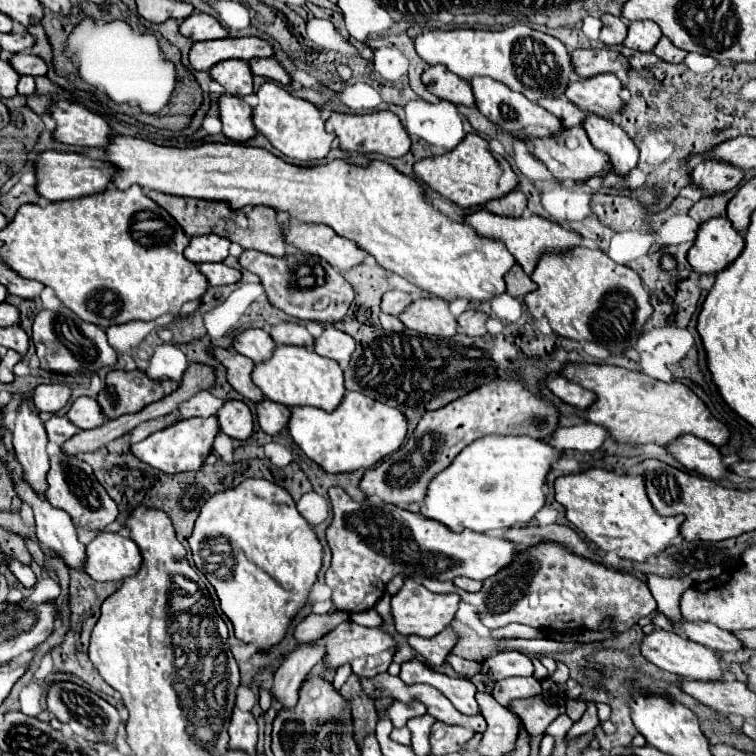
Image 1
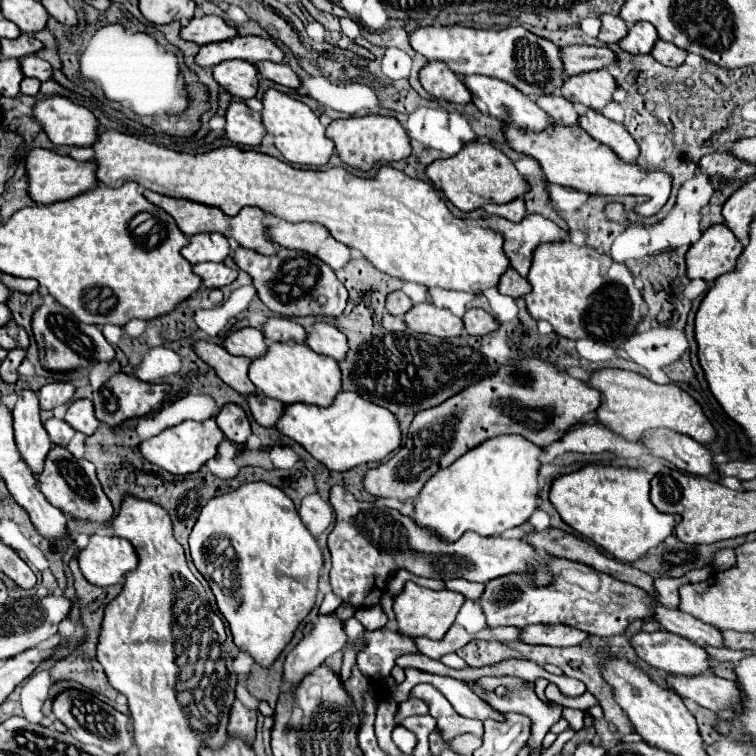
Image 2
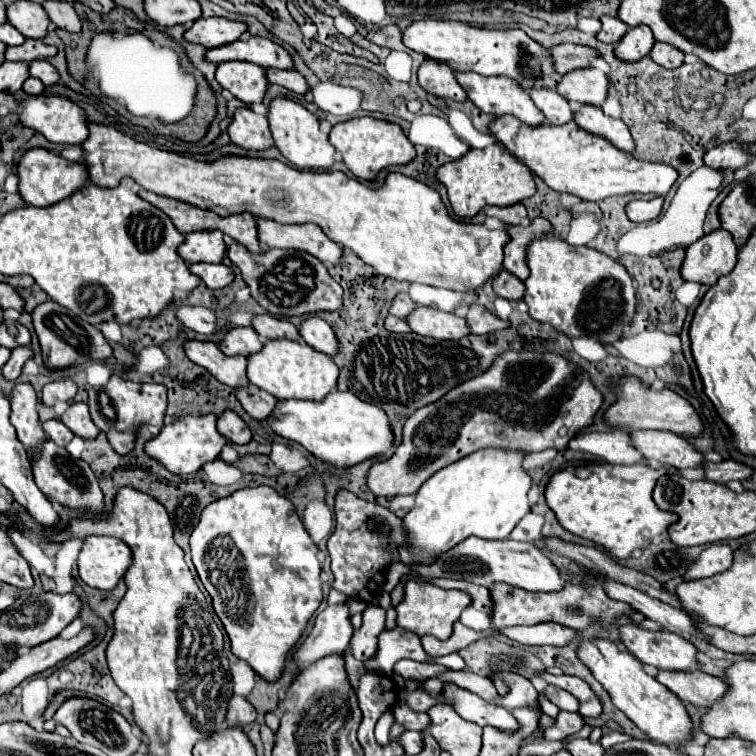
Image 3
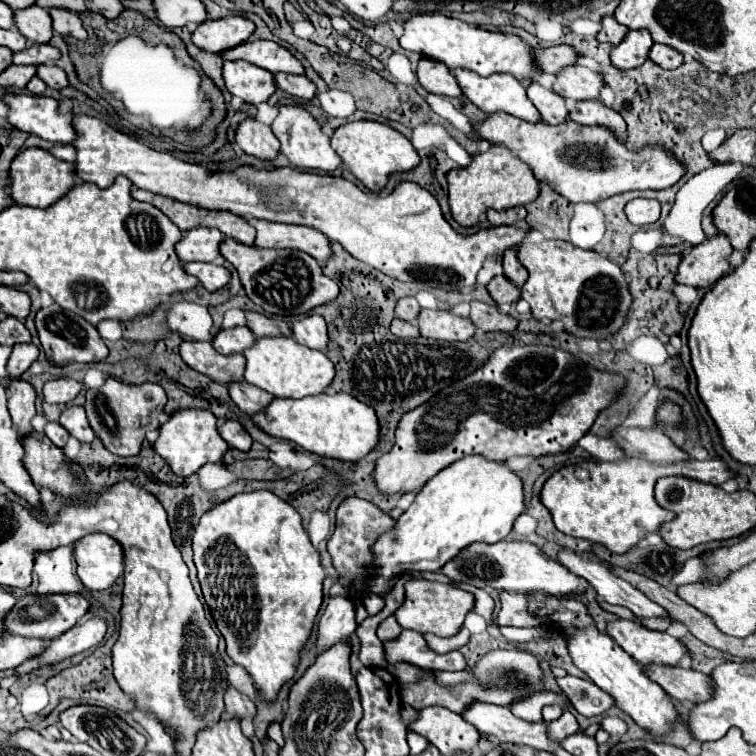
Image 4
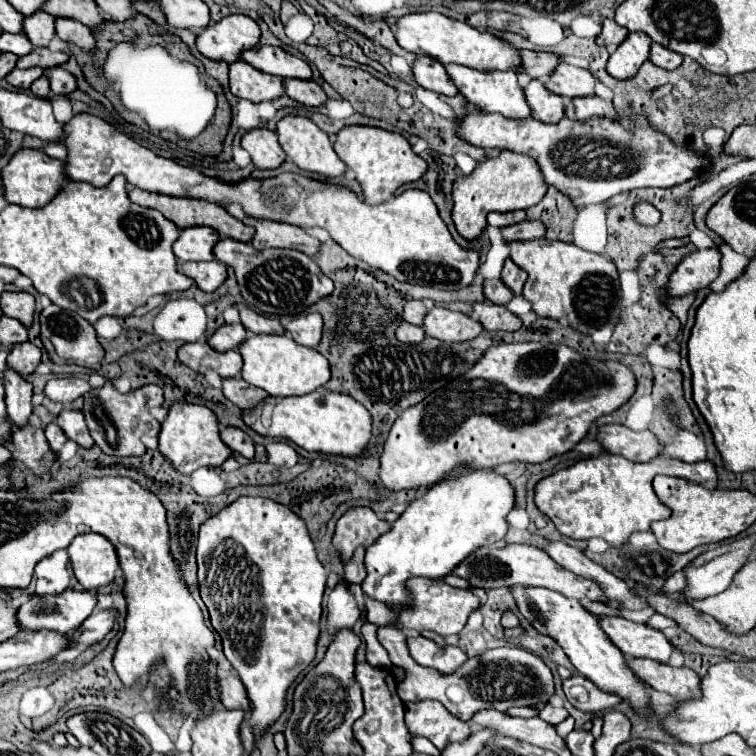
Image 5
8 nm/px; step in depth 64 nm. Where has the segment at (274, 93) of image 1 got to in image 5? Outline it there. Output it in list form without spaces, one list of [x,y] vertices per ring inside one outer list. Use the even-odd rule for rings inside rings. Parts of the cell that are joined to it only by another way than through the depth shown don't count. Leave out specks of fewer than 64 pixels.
[[[286,116],[278,122],[278,140],[282,150],[288,154],[288,158],[302,170],[306,172],[316,172],[324,178],[336,178],[346,174],[346,164],[336,156],[328,134],[322,132],[312,120],[304,118],[304,116]]]

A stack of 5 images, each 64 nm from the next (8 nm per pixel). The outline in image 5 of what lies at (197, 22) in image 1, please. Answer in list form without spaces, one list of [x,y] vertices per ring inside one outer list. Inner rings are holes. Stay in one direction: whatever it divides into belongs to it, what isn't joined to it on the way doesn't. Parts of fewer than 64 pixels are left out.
[[[232,14],[220,22],[212,22],[198,34],[196,46],[202,56],[234,64],[242,52],[256,48],[260,42],[260,26],[244,14]]]

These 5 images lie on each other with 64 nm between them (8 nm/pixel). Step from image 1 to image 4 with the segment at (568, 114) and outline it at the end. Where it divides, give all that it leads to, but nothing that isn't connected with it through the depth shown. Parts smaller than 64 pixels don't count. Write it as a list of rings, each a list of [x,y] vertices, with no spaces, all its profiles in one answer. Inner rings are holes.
[[[534,82],[526,88],[526,92],[528,92],[528,98],[532,100],[532,104],[538,108],[542,122],[560,124],[560,122],[568,120],[568,108],[564,104],[564,98],[554,94],[550,88],[544,88],[538,82]]]

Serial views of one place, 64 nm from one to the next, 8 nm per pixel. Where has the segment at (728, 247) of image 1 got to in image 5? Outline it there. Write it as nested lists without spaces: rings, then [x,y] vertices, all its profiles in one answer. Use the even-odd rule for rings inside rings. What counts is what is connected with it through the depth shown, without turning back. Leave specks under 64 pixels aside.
[[[718,248],[690,252],[672,272],[666,292],[672,298],[680,298],[706,288],[720,274],[720,258],[722,254]]]

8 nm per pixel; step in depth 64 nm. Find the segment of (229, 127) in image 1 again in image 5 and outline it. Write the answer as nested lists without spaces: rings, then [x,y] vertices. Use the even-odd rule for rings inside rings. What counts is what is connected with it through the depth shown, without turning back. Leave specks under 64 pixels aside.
[[[258,128],[246,132],[242,138],[242,148],[248,150],[254,166],[258,170],[280,168],[286,160],[286,152],[278,144],[278,136],[268,128]]]

